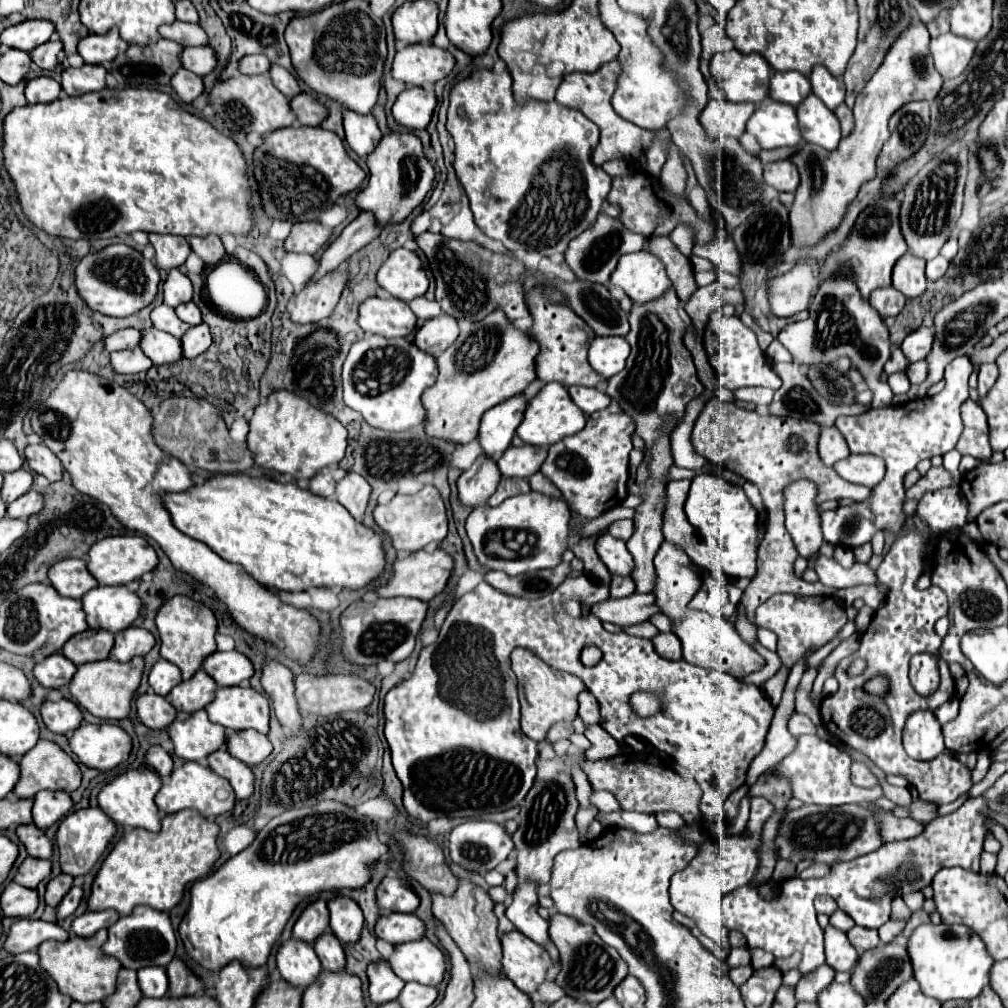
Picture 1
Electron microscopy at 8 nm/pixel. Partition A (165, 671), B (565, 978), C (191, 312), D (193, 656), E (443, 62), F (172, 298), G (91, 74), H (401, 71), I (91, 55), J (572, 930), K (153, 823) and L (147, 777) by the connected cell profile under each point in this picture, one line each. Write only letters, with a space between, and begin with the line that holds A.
A
B J
C
D
E H
F
G
I
K L

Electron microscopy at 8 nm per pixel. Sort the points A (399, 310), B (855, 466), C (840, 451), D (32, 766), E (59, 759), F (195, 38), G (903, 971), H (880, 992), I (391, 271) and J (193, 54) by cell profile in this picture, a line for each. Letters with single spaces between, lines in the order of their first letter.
A
B
C
D E
F
G H
I
J

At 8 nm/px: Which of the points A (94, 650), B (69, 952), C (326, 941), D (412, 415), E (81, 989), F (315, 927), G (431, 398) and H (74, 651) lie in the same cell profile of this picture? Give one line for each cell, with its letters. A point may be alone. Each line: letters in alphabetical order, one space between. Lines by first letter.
A H
B E
C
D
F
G

